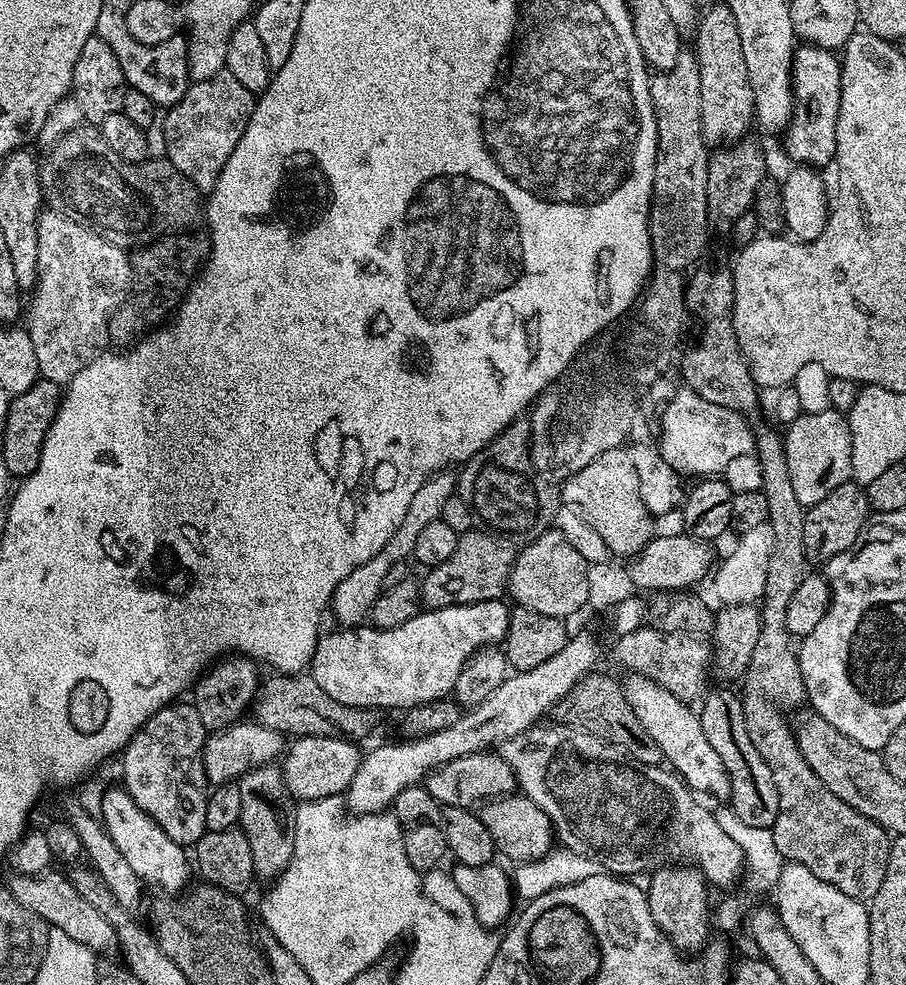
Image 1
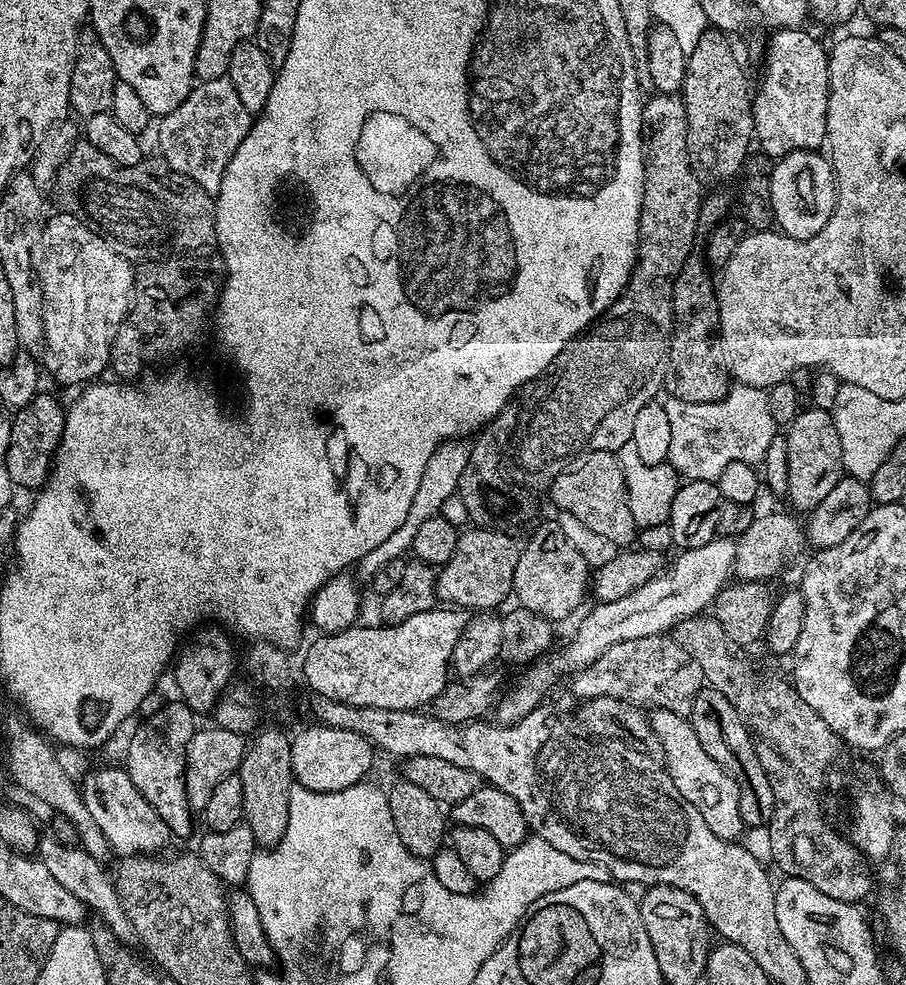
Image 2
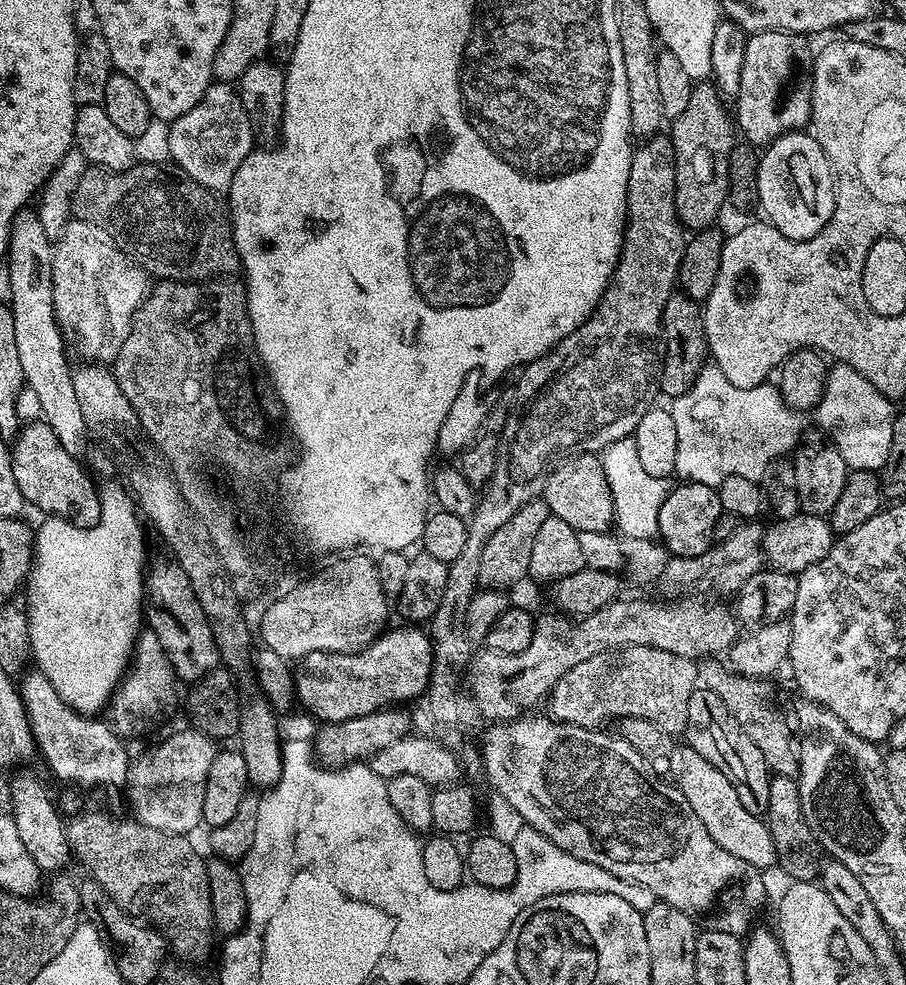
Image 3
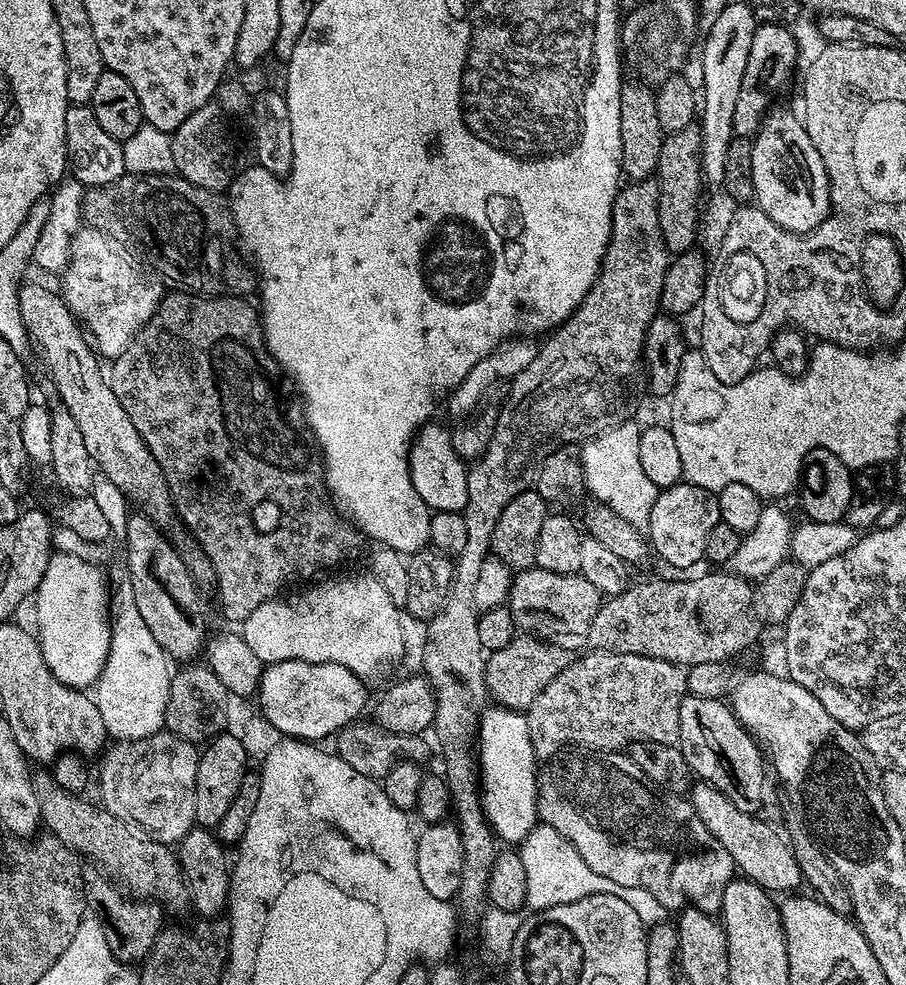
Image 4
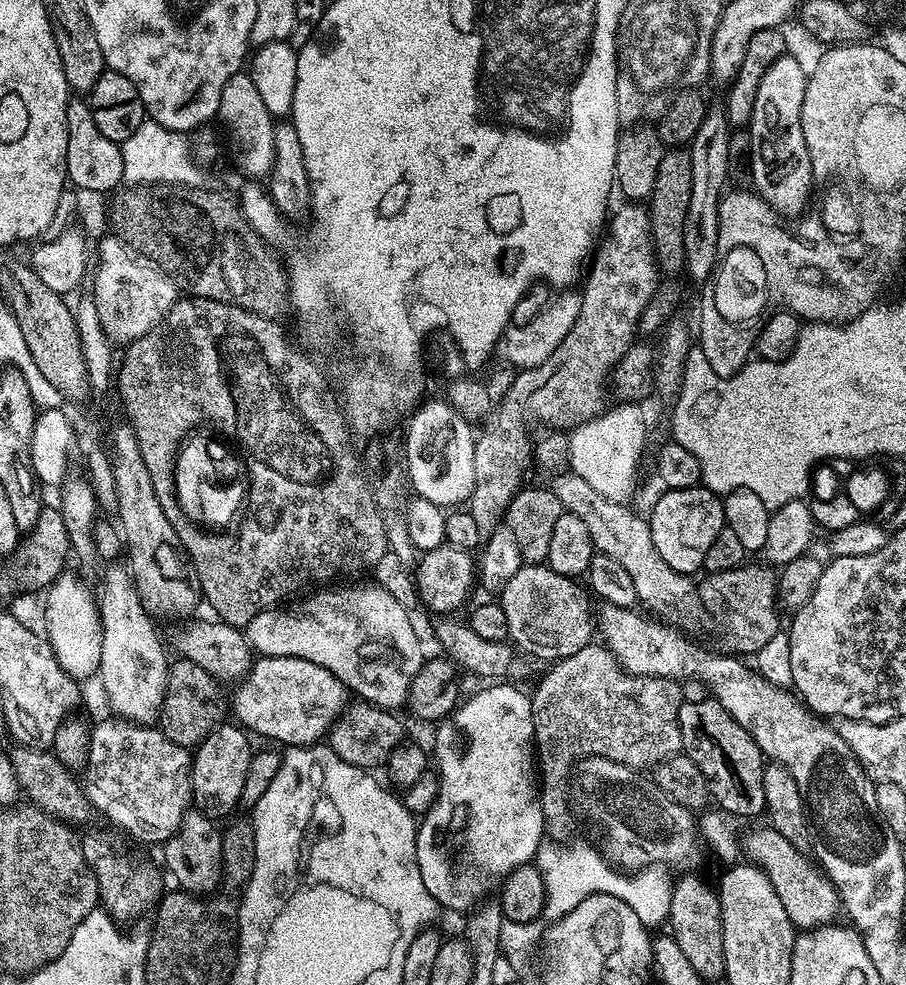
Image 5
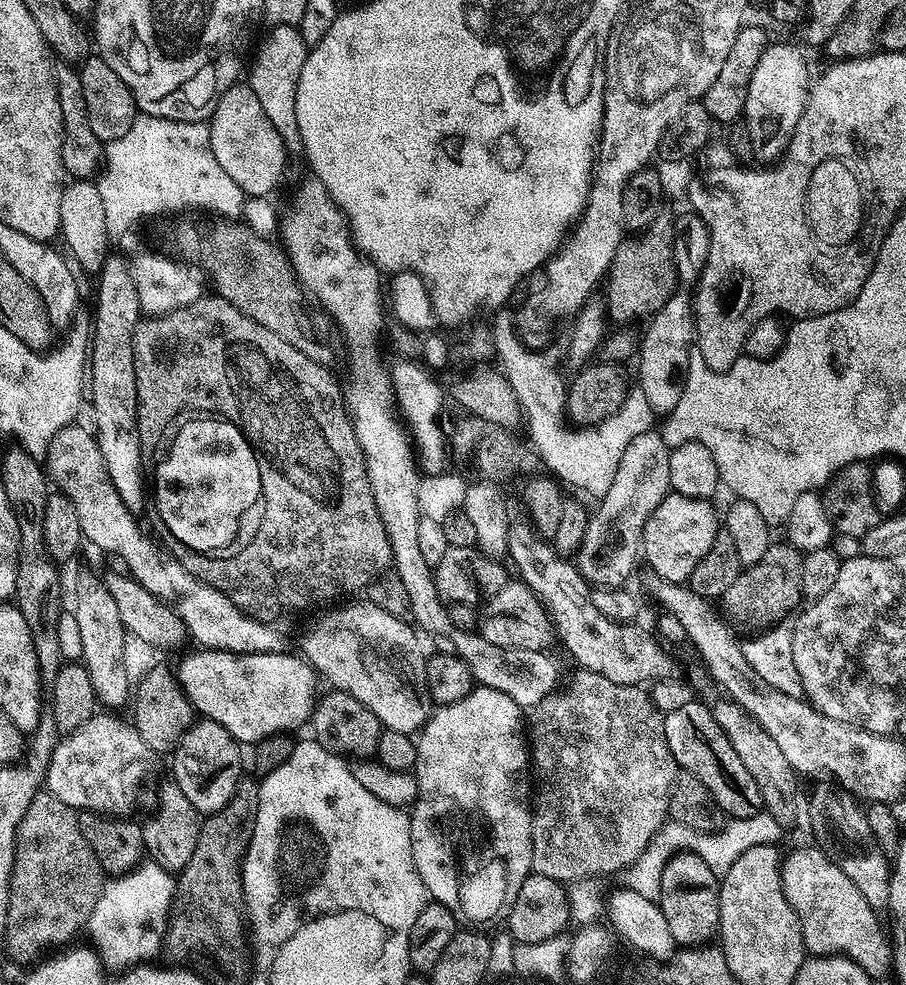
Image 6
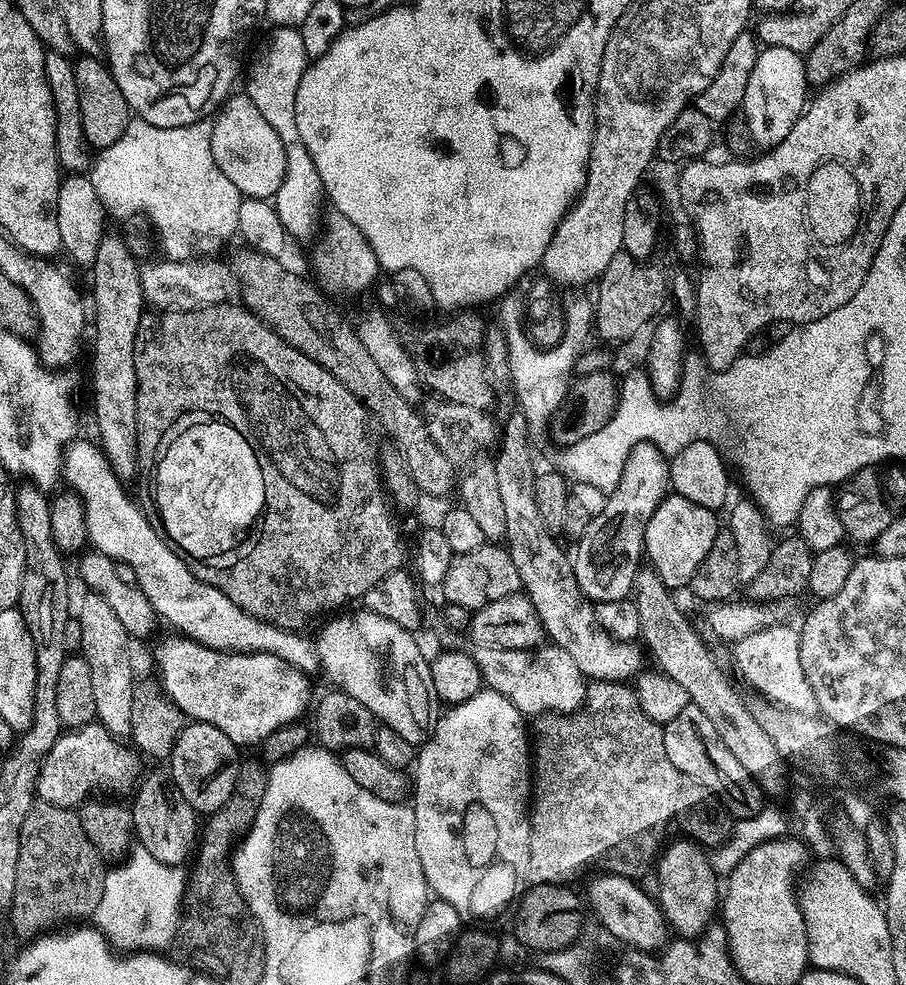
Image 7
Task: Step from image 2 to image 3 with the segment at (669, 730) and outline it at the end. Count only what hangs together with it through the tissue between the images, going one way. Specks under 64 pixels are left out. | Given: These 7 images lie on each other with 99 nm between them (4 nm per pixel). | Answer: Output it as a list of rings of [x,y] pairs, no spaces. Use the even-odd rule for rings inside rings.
[[[685,747],[683,751],[684,761],[680,764],[678,787],[686,802],[690,802],[690,810],[694,810],[702,826],[706,826],[706,834],[710,834],[710,838],[714,838],[714,842],[718,842],[718,846],[722,846],[726,854],[742,858],[742,862],[746,862],[751,868],[765,870],[771,864],[775,865],[776,847],[767,823],[761,817],[750,814],[750,810],[746,810],[742,802],[738,802],[738,790],[734,790],[730,778],[726,778],[722,770],[710,766],[706,758],[702,758],[690,747]]]

